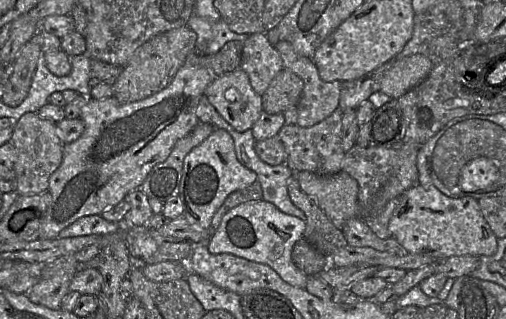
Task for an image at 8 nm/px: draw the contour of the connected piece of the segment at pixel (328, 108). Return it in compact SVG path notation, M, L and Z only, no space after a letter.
M281 40L274 47L282 58L284 68L297 74L304 82L304 88L297 104L297 125L301 127L313 126L339 108L341 81L323 81L313 60L298 54L289 42Z

